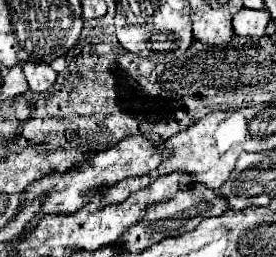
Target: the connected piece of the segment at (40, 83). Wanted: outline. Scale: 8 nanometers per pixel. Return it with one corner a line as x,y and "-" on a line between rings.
29,61
29,63
23,63
23,71
25,71
25,77
27,77
29,89
33,89
37,93
47,91
55,83
55,77
57,77
57,73
51,69
49,63

